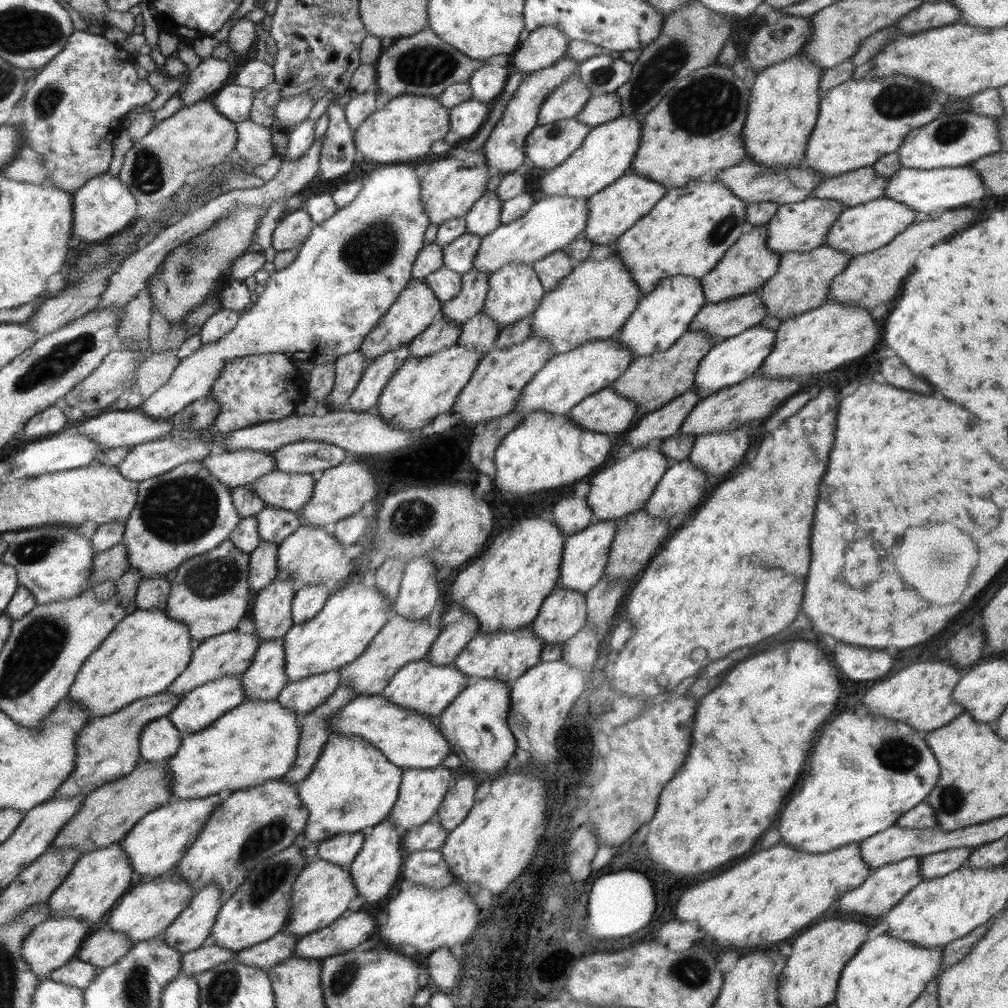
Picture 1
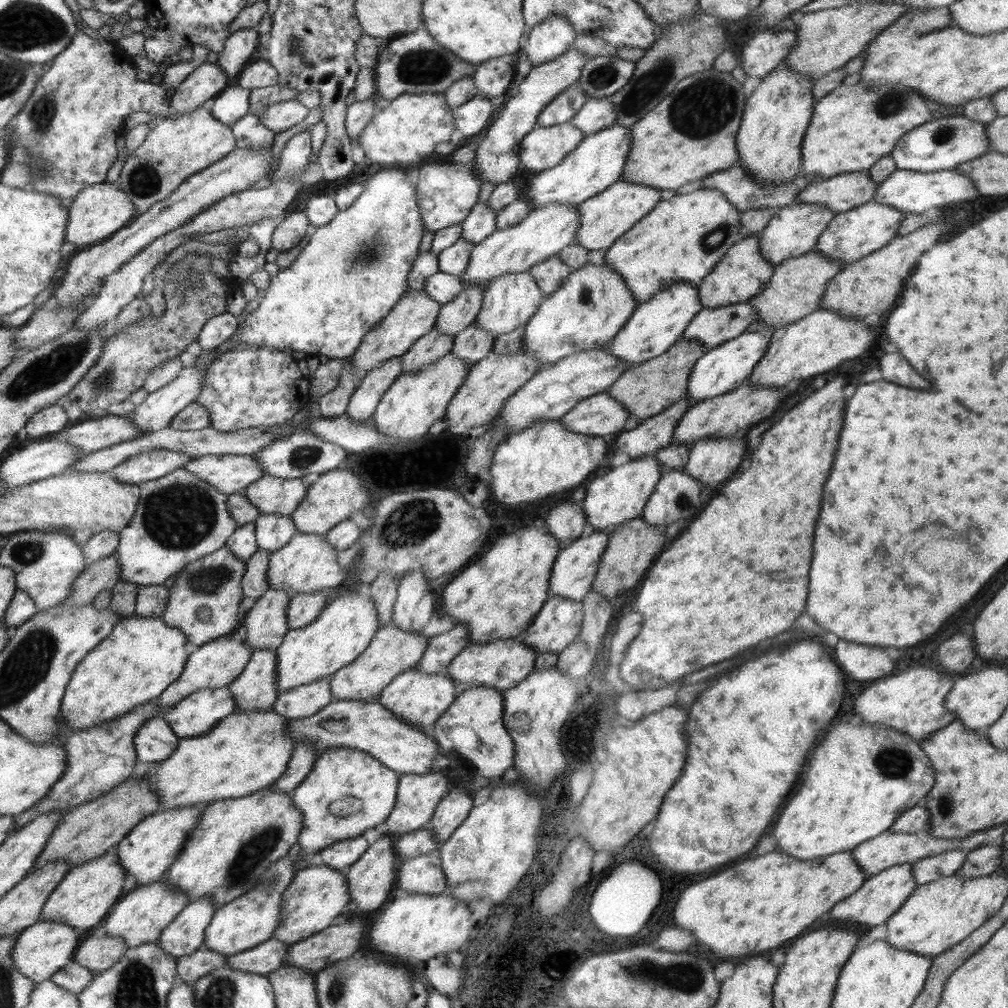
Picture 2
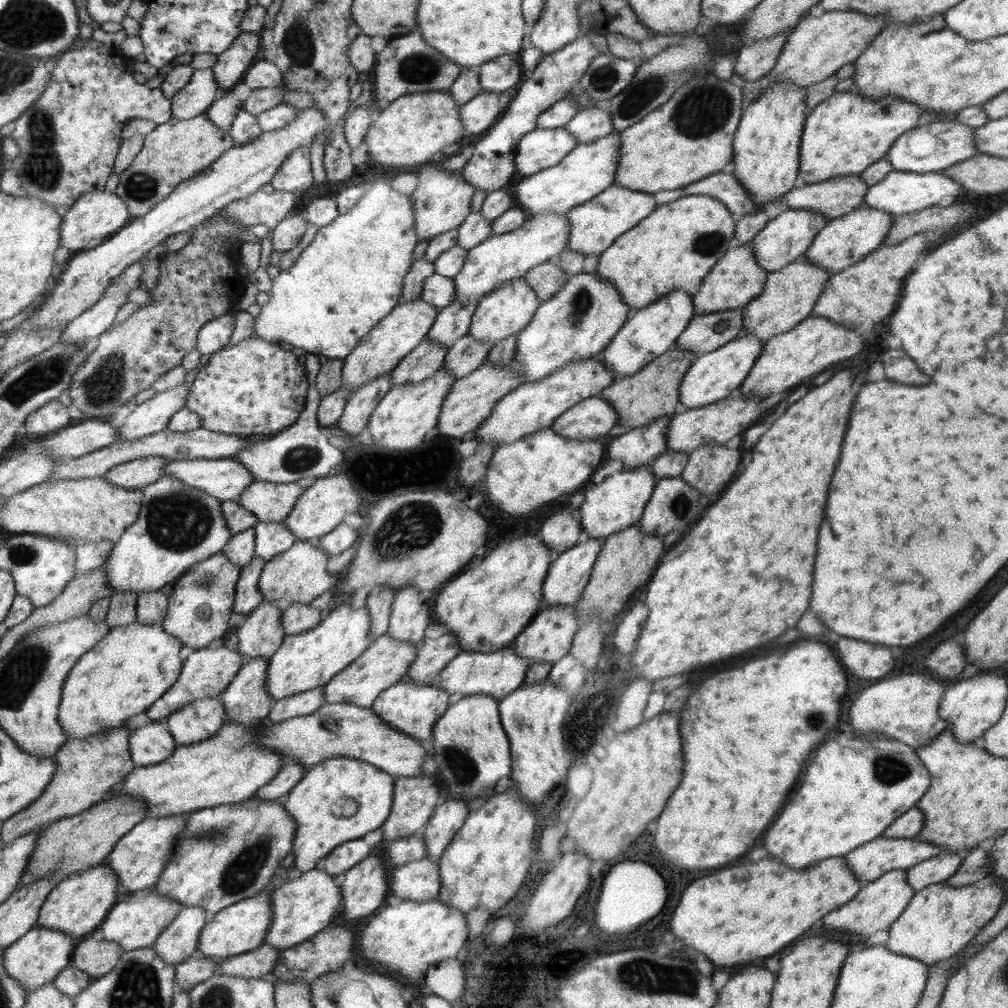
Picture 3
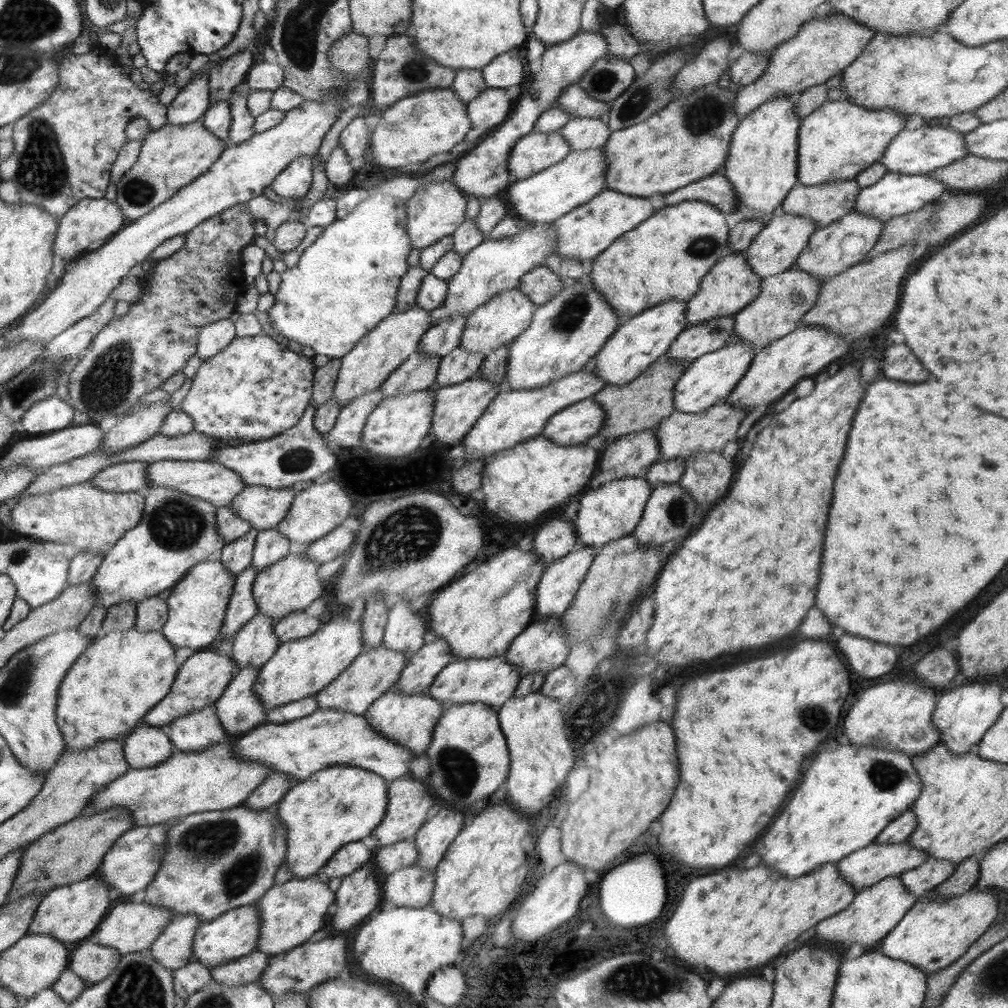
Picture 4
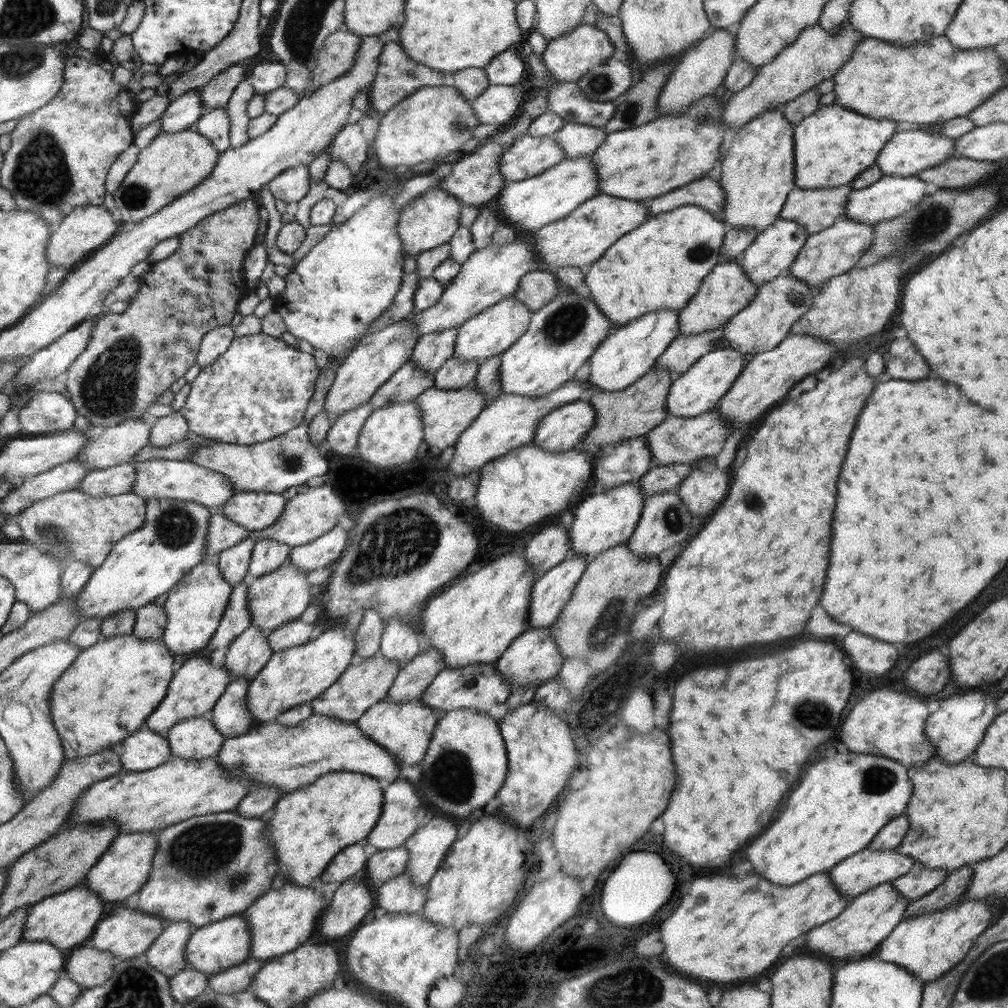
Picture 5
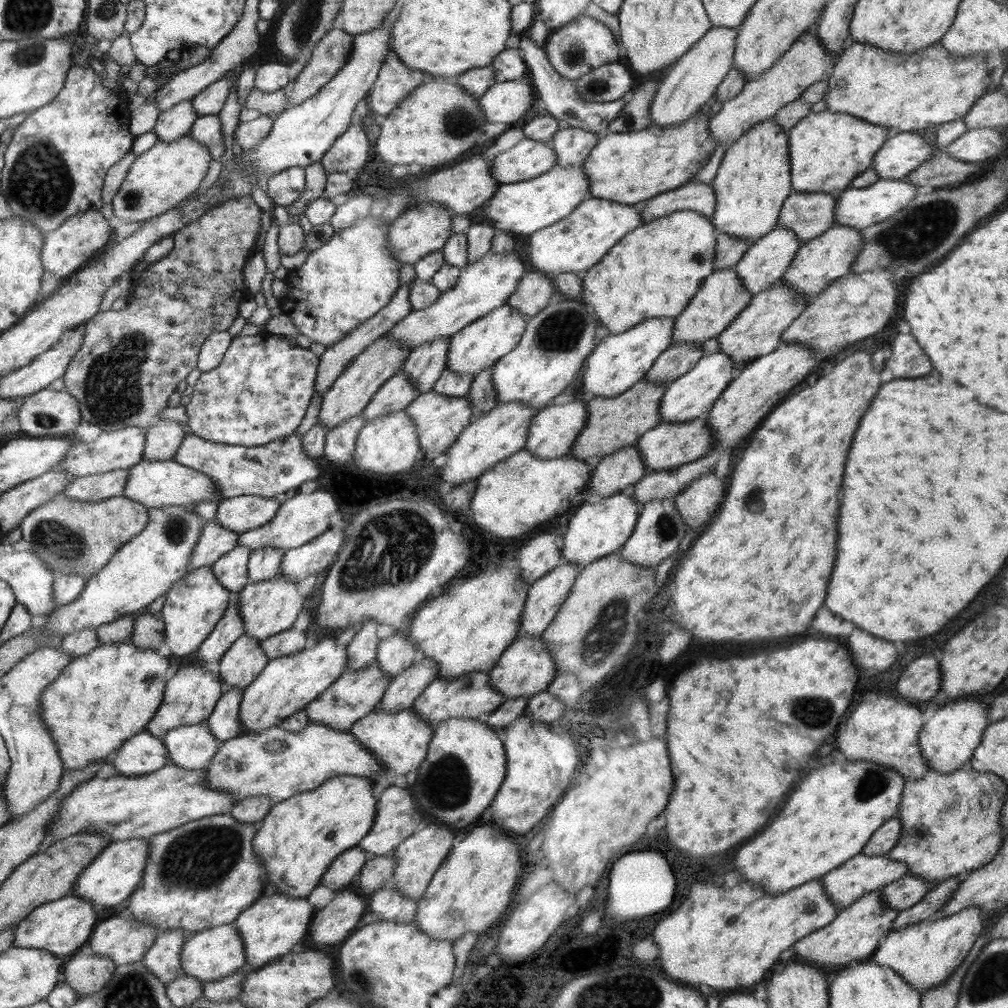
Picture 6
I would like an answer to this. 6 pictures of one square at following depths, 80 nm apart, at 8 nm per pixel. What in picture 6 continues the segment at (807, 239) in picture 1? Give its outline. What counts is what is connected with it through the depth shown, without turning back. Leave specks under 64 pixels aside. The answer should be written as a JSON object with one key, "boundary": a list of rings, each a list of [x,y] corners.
{"boundary":[[[776,226],[768,234],[750,244],[733,270],[735,270],[743,285],[751,292],[751,295],[754,296],[768,290],[775,282],[781,280],[801,246],[802,241],[796,236],[795,232],[784,226]]]}

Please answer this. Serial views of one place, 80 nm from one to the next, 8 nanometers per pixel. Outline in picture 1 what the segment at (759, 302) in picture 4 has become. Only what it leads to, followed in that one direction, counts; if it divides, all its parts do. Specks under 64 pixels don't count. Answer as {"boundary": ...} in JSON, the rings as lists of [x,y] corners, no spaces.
{"boundary":[[[827,245],[809,252],[784,252],[776,274],[759,290],[761,304],[767,308],[767,314],[776,316],[781,321],[821,307],[828,300],[832,279],[848,266],[851,258],[848,252],[841,252]]]}

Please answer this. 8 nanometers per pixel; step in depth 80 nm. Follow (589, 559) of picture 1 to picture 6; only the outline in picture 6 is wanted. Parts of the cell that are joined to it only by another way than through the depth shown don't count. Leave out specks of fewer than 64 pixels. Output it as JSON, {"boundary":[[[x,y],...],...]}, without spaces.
{"boundary":[[[562,562],[533,582],[520,618],[519,637],[540,637],[546,631],[568,598],[579,572],[579,566]]]}

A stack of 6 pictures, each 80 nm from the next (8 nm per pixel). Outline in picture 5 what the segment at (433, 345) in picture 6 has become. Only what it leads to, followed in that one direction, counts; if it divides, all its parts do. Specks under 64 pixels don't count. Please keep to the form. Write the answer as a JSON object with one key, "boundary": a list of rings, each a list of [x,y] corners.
{"boundary":[[[451,328],[442,332],[420,335],[410,358],[415,367],[435,374],[446,359],[454,355],[457,334],[458,328]]]}

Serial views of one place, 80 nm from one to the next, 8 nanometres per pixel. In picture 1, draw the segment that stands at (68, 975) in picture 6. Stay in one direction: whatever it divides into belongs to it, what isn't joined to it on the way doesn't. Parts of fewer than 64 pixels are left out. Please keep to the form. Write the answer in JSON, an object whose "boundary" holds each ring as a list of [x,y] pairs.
{"boundary":[[[104,926],[83,940],[75,957],[100,969],[116,964],[133,946],[127,934]]]}

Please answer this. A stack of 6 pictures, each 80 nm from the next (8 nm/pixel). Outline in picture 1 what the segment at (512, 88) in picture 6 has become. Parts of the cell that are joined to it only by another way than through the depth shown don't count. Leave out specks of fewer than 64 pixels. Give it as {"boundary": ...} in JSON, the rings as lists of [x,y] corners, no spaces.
{"boundary":[[[474,98],[449,109],[450,131],[462,138],[472,137],[488,119],[490,106]]]}

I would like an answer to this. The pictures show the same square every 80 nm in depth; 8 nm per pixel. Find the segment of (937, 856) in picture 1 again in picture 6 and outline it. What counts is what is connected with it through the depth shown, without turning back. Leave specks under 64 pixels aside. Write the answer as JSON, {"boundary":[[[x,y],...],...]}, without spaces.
{"boundary":[[[908,873],[883,886],[881,898],[887,908],[902,911],[916,905],[934,886],[934,883],[928,883],[921,876]]]}

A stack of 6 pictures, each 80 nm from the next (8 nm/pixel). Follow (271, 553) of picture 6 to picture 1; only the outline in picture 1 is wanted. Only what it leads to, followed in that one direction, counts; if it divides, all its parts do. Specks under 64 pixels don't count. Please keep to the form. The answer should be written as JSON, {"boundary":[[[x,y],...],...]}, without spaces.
{"boundary":[[[275,506],[264,507],[255,517],[259,539],[278,545],[302,525],[298,511],[292,512]]]}

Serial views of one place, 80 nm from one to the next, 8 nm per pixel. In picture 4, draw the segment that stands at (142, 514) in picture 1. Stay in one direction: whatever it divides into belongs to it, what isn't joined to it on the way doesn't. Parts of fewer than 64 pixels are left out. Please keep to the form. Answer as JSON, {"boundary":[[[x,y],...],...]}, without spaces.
{"boundary":[[[150,486],[149,493],[145,496],[140,522],[116,541],[111,550],[105,554],[96,574],[91,578],[91,586],[96,596],[95,606],[108,610],[114,607],[114,604],[124,601],[138,603],[156,596],[172,588],[195,564],[217,557],[226,542],[216,528],[216,509],[217,507],[207,500],[182,494],[169,486]]]}

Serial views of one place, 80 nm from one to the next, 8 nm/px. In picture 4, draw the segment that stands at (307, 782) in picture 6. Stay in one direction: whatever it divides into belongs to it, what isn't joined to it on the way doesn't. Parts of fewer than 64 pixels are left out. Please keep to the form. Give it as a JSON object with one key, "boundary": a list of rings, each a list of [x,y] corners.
{"boundary":[[[332,708],[316,709],[312,714],[276,724],[264,722],[234,742],[235,754],[244,760],[257,760],[271,769],[283,772],[290,779],[290,786],[310,778],[318,770],[333,764],[357,766],[379,774],[386,781],[409,777],[408,765],[415,754],[390,741],[371,728],[365,716]]]}

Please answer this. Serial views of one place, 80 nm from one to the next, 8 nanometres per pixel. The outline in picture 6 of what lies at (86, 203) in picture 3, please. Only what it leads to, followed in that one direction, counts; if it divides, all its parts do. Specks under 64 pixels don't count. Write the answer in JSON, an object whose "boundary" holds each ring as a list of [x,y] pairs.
{"boundary":[[[85,210],[69,216],[62,226],[44,236],[44,244],[41,248],[40,261],[44,265],[44,271],[54,274],[56,277],[74,275],[96,250],[108,244],[113,237],[114,229],[108,225],[108,219],[98,210]]]}

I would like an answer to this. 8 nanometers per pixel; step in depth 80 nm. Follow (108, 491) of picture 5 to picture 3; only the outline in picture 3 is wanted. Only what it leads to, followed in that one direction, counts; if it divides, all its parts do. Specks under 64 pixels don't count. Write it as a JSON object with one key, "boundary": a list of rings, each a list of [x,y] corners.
{"boundary":[[[146,456],[137,458],[130,462],[124,462],[113,466],[103,477],[110,484],[121,486],[122,488],[135,488],[141,490],[145,486],[160,480],[163,474],[163,468],[166,463],[172,460],[164,459],[162,456]]]}

